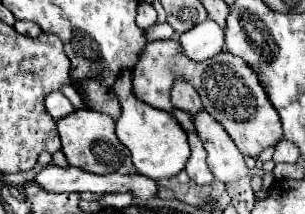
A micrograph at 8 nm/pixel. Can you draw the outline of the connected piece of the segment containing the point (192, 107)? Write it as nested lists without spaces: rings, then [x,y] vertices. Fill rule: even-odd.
[[[176,80],[174,88],[172,88],[172,104],[184,112],[188,112],[190,116],[194,116],[196,112],[202,112],[202,102],[200,96],[196,94],[196,90],[184,82],[184,80]]]

